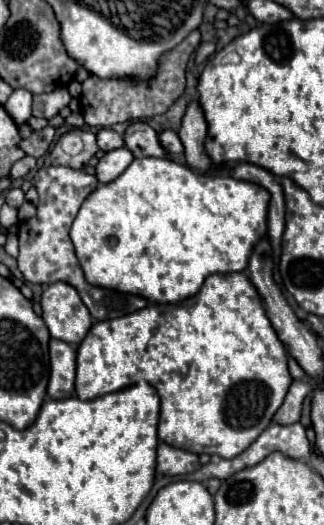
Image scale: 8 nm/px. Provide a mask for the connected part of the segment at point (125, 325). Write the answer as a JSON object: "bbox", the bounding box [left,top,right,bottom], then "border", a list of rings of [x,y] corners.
{"bbox":[75,273,293,459],"border":[[[227,273],[227,275],[209,275],[201,287],[201,291],[181,303],[175,305],[147,305],[145,309],[139,309],[135,313],[129,313],[127,317],[119,317],[119,319],[111,319],[111,321],[97,321],[87,337],[81,341],[79,349],[77,349],[77,381],[75,381],[75,391],[79,399],[95,399],[119,389],[125,389],[129,385],[135,383],[149,383],[157,389],[159,397],[161,397],[161,419],[159,419],[159,439],[167,445],[191,451],[191,453],[209,453],[209,455],[219,455],[223,459],[233,459],[237,457],[241,451],[245,451],[273,421],[273,415],[277,413],[277,409],[283,405],[285,395],[293,383],[293,377],[289,373],[287,367],[287,347],[285,343],[277,337],[265,307],[263,307],[263,299],[259,297],[257,289],[253,287],[253,283],[249,281],[249,277],[245,273]]]}

